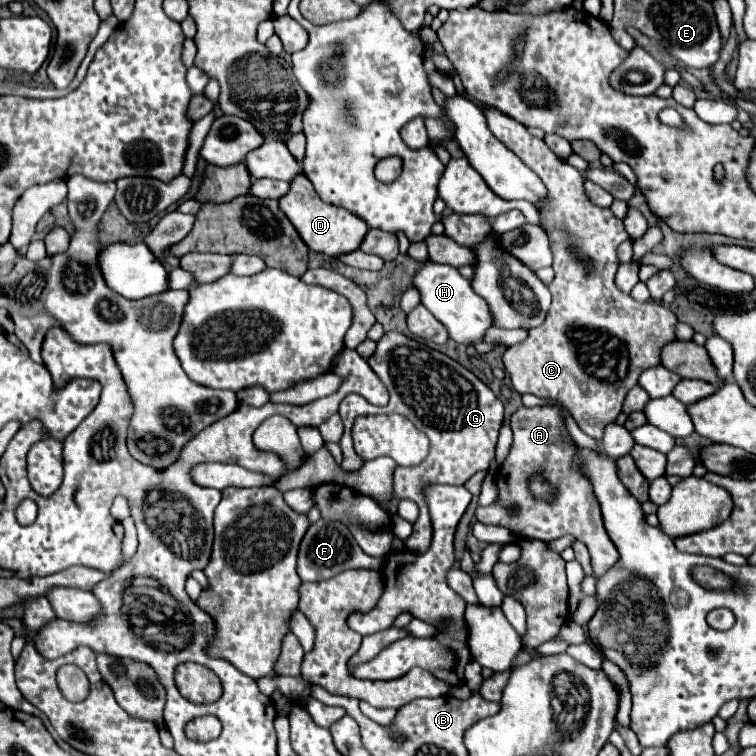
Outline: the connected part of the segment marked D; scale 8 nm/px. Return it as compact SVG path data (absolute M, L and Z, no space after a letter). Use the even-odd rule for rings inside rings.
M305 174L297 176L297 180L291 182L289 192L279 200L279 208L285 212L289 222L297 228L297 232L299 232L301 240L307 244L307 248L313 252L327 254L327 256L339 256L339 254L347 254L347 252L357 250L365 232L369 230L365 220L361 220L359 216L353 216L353 212L325 204L317 196L311 180Z

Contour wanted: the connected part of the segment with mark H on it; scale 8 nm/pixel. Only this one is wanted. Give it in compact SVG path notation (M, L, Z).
M425 260L421 268L413 274L413 286L421 294L421 304L447 328L449 338L453 338L459 344L471 344L479 342L489 326L493 326L493 320L489 316L487 302L477 296L471 288L471 282L459 274L455 266L439 264L435 260Z

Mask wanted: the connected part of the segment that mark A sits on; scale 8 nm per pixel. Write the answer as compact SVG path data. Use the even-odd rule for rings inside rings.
M553 404L535 408L523 406L511 416L511 430L513 444L509 456L495 476L497 500L491 506L477 508L477 520L483 524L509 528L515 538L535 538L549 542L571 534L587 546L593 574L605 574L617 562L619 552L603 528L603 516L597 504L597 496L593 496L593 486L589 484L589 478L581 472L581 468L577 468L577 444L573 442L565 426L563 410ZM533 472L541 472L541 476L545 476L545 482L555 488L553 502L537 500L537 496L529 492L529 480Z

